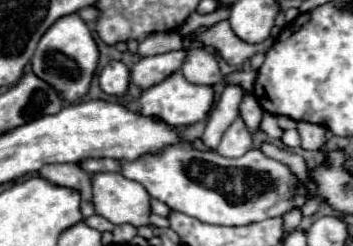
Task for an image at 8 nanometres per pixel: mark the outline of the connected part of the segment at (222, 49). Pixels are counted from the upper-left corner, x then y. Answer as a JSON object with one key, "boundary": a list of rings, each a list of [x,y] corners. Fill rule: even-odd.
{"boundary":[[[220,21],[214,27],[198,33],[198,35],[192,35],[190,41],[198,41],[200,45],[214,49],[228,65],[242,65],[252,55],[256,55],[260,51],[268,51],[272,47],[272,43],[274,43],[274,39],[270,37],[264,43],[248,45],[248,43],[244,43],[242,39],[238,39],[234,35],[228,21]]]}

